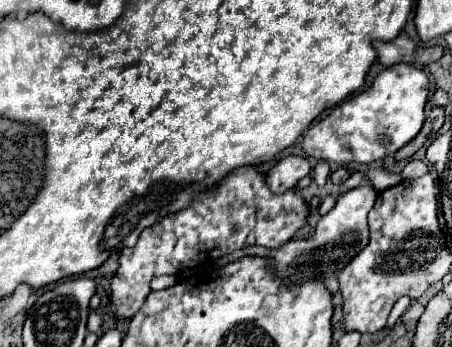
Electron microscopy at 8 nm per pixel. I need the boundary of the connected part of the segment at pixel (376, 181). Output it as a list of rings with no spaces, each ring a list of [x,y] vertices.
[[[370,170],[368,172],[368,178],[372,182],[372,186],[378,190],[378,192],[384,192],[386,188],[392,188],[394,184],[398,184],[402,178],[400,174],[388,174],[384,170]]]

